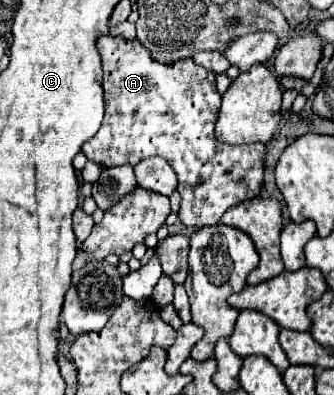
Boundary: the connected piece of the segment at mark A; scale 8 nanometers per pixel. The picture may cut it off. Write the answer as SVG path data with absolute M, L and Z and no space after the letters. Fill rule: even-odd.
M102 36L98 38L98 50L100 50L100 56L102 56L102 68L104 68L104 98L106 98L106 116L104 116L104 122L100 126L100 130L96 132L96 136L92 136L84 146L82 146L82 152L88 156L88 160L92 162L98 162L100 166L122 166L122 164L130 164L130 166L136 166L140 160L144 158L150 158L150 156L160 156L164 160L168 160L168 164L174 168L176 176L178 176L178 192L182 196L182 202L180 202L180 210L178 210L178 216L182 220L184 226L192 226L192 228L204 228L204 226L212 226L212 224L218 224L222 214L230 208L230 206L236 206L238 202L246 200L246 198L252 198L252 196L260 196L262 192L262 182L264 182L264 158L266 158L266 146L230 146L230 144L224 144L220 140L216 140L214 136L214 124L216 124L216 118L218 118L218 110L220 110L220 102L222 102L222 96L220 92L216 90L216 74L214 72L208 72L204 70L202 66L196 66L190 58L186 60L178 60L174 64L160 64L156 60L152 60L150 56L150 50L146 50L138 40L126 40L122 36Z

